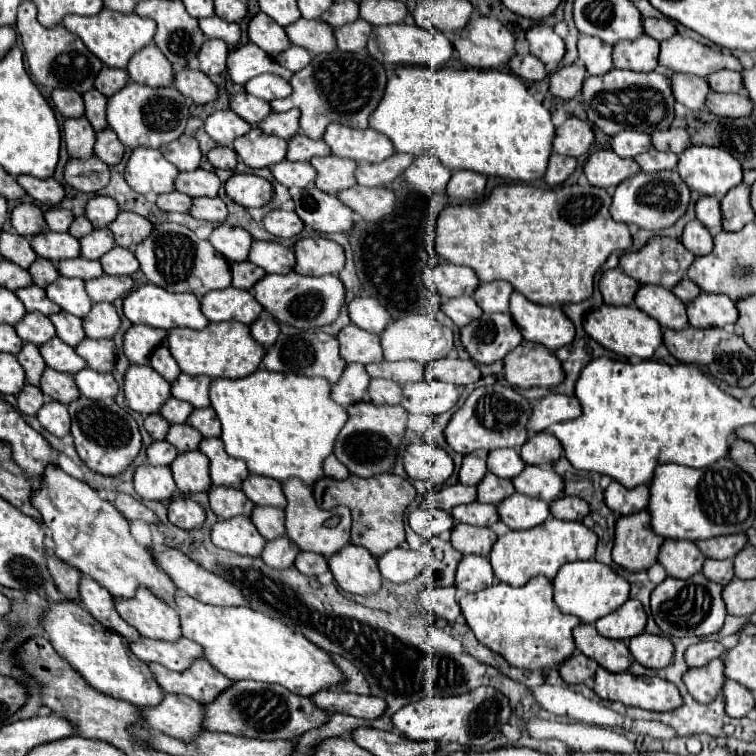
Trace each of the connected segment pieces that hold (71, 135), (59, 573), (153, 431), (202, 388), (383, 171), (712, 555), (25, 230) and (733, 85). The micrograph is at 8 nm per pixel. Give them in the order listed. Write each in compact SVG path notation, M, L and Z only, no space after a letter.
M85 117L81 119L67 119L63 125L65 131L65 145L73 159L89 159L93 157L95 145L95 131Z
M49 551L45 553L45 559L47 559L47 567L51 571L51 577L53 577L55 587L59 589L59 593L67 599L79 599L77 597L79 571L75 571L75 567L71 567L69 563L63 563L55 555L51 555Z
M159 413L145 417L145 429L149 431L149 435L151 435L155 441L163 441L163 439L167 437L167 429L169 429L169 427L171 427L171 425L169 425Z
M181 373L177 381L171 383L171 393L173 397L191 403L197 409L203 409L203 407L211 407L209 385L211 385L211 377L207 375L191 377L187 373Z
M395 153L389 159L369 165L369 163L359 163L357 167L357 183L359 185L367 185L367 187L379 187L379 185L387 185L391 183L395 177L399 177L413 161L413 155L403 155L403 153Z
M723 535L717 539L707 539L697 543L699 549L707 559L733 559L745 545L747 545L747 535Z
M21 203L11 211L13 229L23 237L35 237L45 231L47 223L43 219L43 211L33 203Z
M717 71L709 75L707 81L717 93L739 93L743 89L743 75L737 71Z

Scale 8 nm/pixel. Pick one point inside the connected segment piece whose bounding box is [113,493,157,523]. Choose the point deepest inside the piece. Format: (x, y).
(130, 508)

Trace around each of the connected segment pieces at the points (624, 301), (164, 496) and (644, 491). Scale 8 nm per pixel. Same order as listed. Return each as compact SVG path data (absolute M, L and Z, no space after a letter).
M613 269L603 273L599 289L607 305L631 305L639 289L639 283L625 275L621 269Z
M145 463L145 465L137 467L133 481L135 481L135 491L143 499L167 503L177 493L177 487L175 487L169 467L155 467L155 465Z
M611 481L611 485L605 489L605 503L617 515L631 515L647 509L647 499L649 499L647 485L625 489L617 481Z

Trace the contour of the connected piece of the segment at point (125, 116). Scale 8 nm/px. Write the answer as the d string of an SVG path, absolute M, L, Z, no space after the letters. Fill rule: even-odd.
M129 81L107 103L107 123L117 133L119 141L129 149L139 149L139 147L159 149L163 143L179 139L183 135L187 119L189 119L189 109L185 97L173 85L163 89L153 89Z

